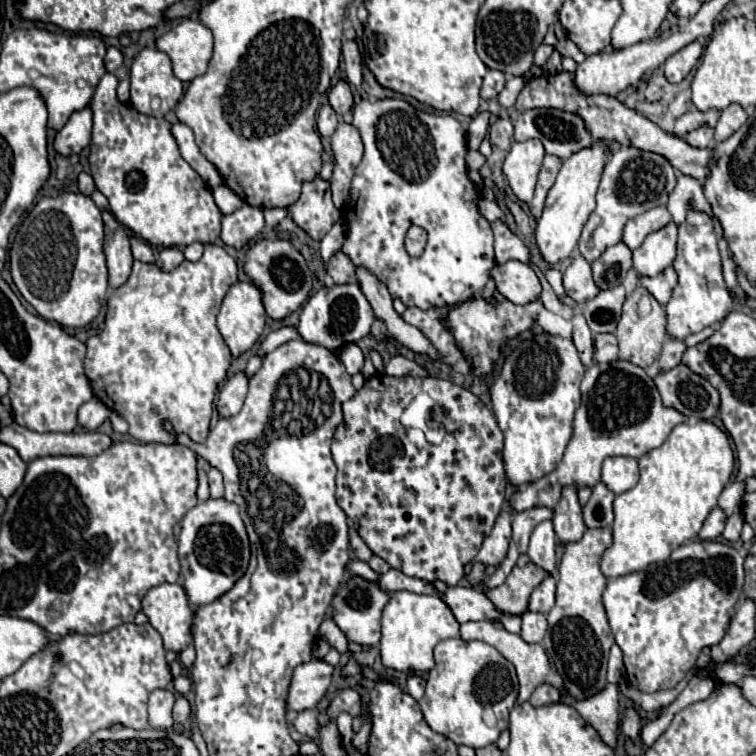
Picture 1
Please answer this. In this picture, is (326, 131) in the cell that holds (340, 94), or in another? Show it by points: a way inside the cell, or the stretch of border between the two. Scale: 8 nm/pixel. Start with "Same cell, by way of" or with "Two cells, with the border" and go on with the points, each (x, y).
Two cells, with the border (326, 97), (328, 102), (331, 104), (331, 107), (334, 109), (334, 112), (337, 113), (337, 115), (341, 119)

